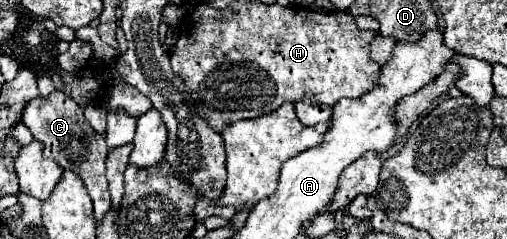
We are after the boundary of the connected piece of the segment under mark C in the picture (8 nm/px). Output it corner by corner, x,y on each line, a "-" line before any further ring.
54,91
48,99
38,97
36,101
28,103
28,107
24,109
24,117
22,123
32,131
32,135
44,143
44,155
54,159
60,167
76,171
80,175
80,179
84,181
88,195
94,201
94,219
96,223
100,223
104,219
104,215
108,213
108,209
112,207
110,203
110,193
108,193
108,183
106,183
106,175
104,175
104,161
108,155
108,145
104,141
104,137
92,131
92,127
86,123
84,115
82,115
82,107
75,103
62,91

